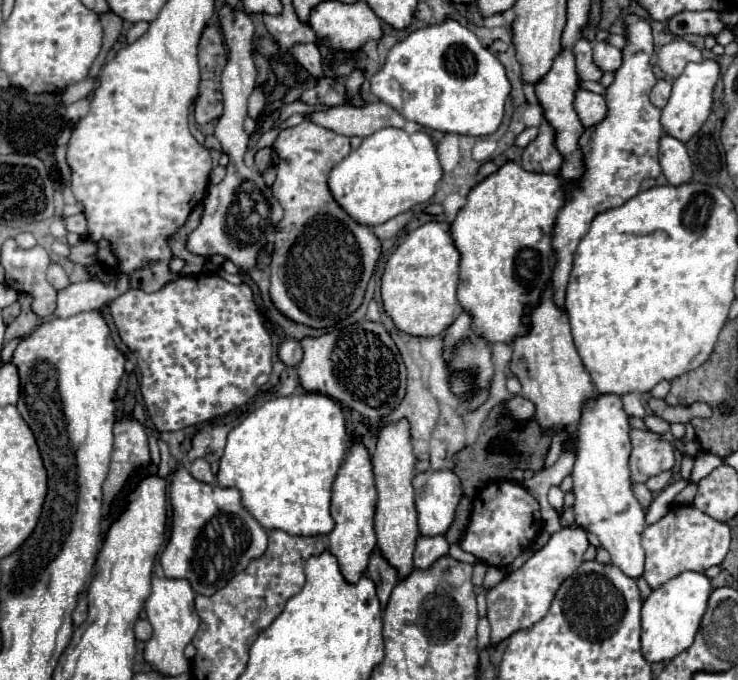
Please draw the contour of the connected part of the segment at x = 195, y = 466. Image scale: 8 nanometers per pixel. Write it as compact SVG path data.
M195 459L189 467L189 473L197 479L197 481L203 481L203 483L215 483L215 475L211 473L211 467L205 459Z

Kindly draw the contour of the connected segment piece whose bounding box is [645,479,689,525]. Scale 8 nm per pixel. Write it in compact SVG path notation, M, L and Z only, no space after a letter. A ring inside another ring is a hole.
M681 479L681 481L675 481L673 485L665 487L665 489L653 499L653 503L651 503L651 507L649 507L647 515L645 515L645 519L647 519L649 525L655 523L655 521L659 521L659 519L671 509L671 505L673 505L673 497L675 497L681 489L685 489L687 483L689 483L689 481L683 481L683 479Z

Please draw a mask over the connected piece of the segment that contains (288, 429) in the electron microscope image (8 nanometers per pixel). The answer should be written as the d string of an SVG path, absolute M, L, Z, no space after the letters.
M301 393L295 397L277 397L255 409L227 435L227 447L219 461L217 485L235 487L241 493L245 509L265 527L281 529L289 535L327 535L333 529L329 513L331 487L347 455L345 417L337 401L319 393Z

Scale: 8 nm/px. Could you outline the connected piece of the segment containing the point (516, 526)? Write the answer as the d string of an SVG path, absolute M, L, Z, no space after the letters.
M497 481L487 485L473 501L473 513L463 535L461 549L473 553L485 565L507 569L515 561L515 557L521 555L537 537L541 525L543 519L537 499L513 481Z

